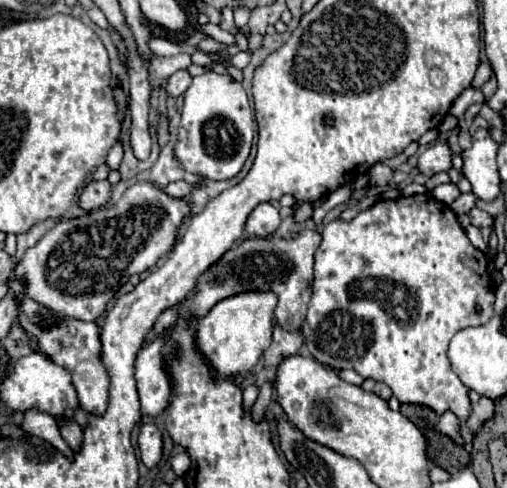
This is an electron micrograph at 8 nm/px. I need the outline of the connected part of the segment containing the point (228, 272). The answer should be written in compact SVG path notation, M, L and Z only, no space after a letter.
M302 231L296 239L246 239L236 243L224 257L200 275L196 289L180 303L180 319L202 319L220 299L242 293L242 291L274 291L278 295L276 323L296 331L304 323L304 313L312 295L312 265L314 251L320 245L316 231Z

